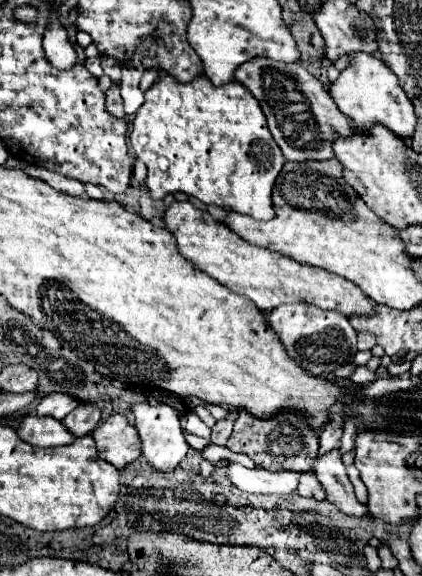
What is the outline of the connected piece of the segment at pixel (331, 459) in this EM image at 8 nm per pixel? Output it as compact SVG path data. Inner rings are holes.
M333 449L321 457L315 459L313 471L319 479L319 483L325 487L327 499L335 503L343 513L361 517L367 515L367 507L355 499L353 485L345 473L345 465L341 463L339 449Z

